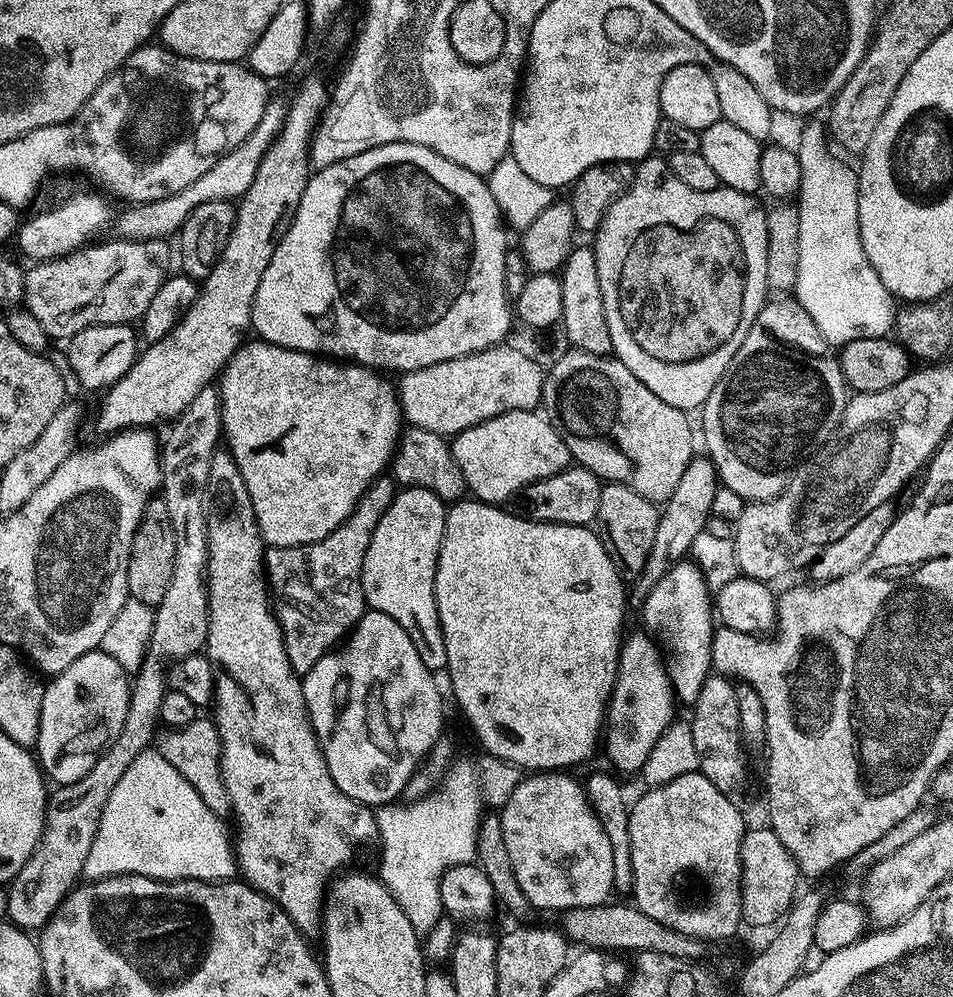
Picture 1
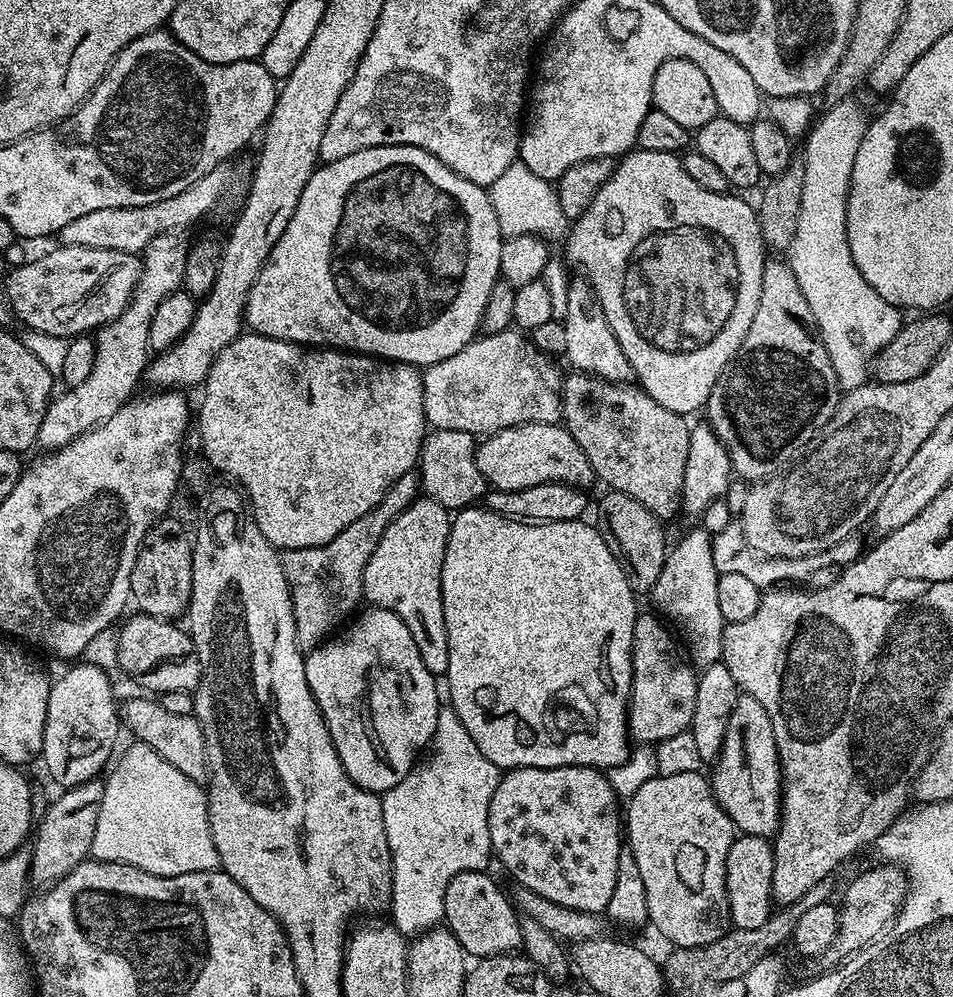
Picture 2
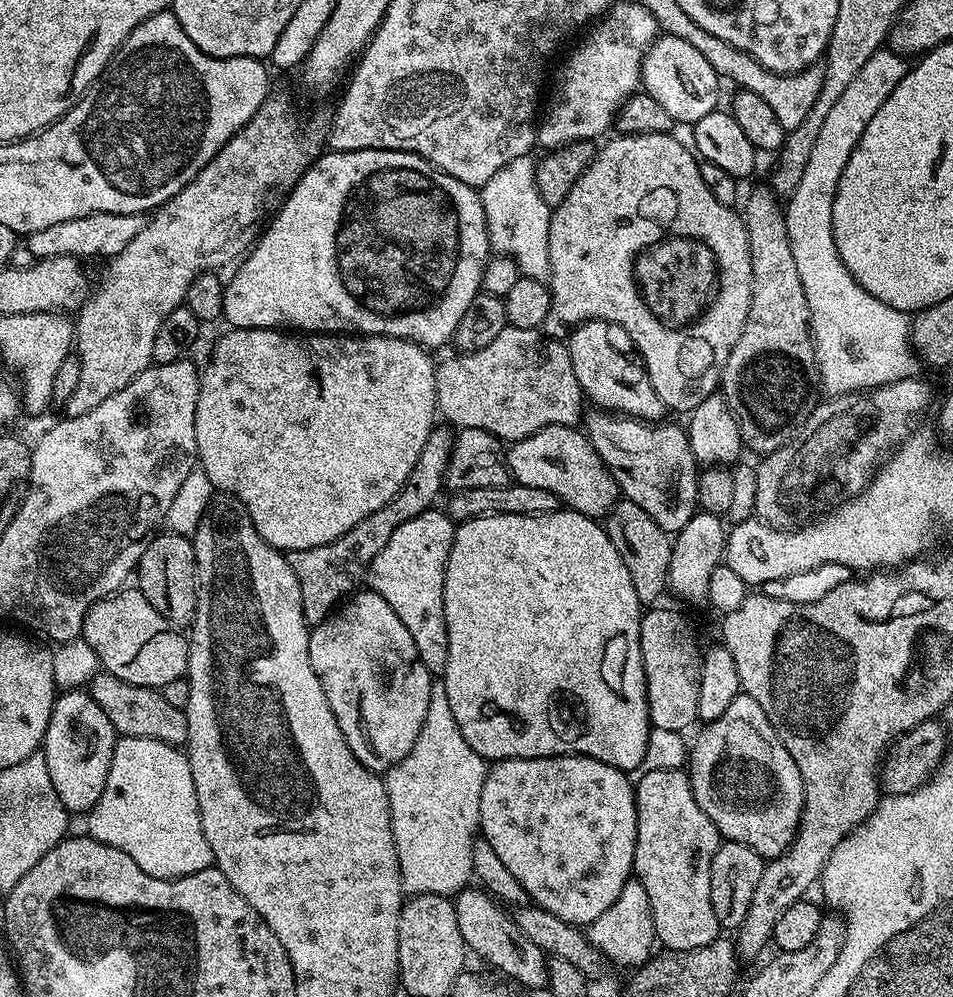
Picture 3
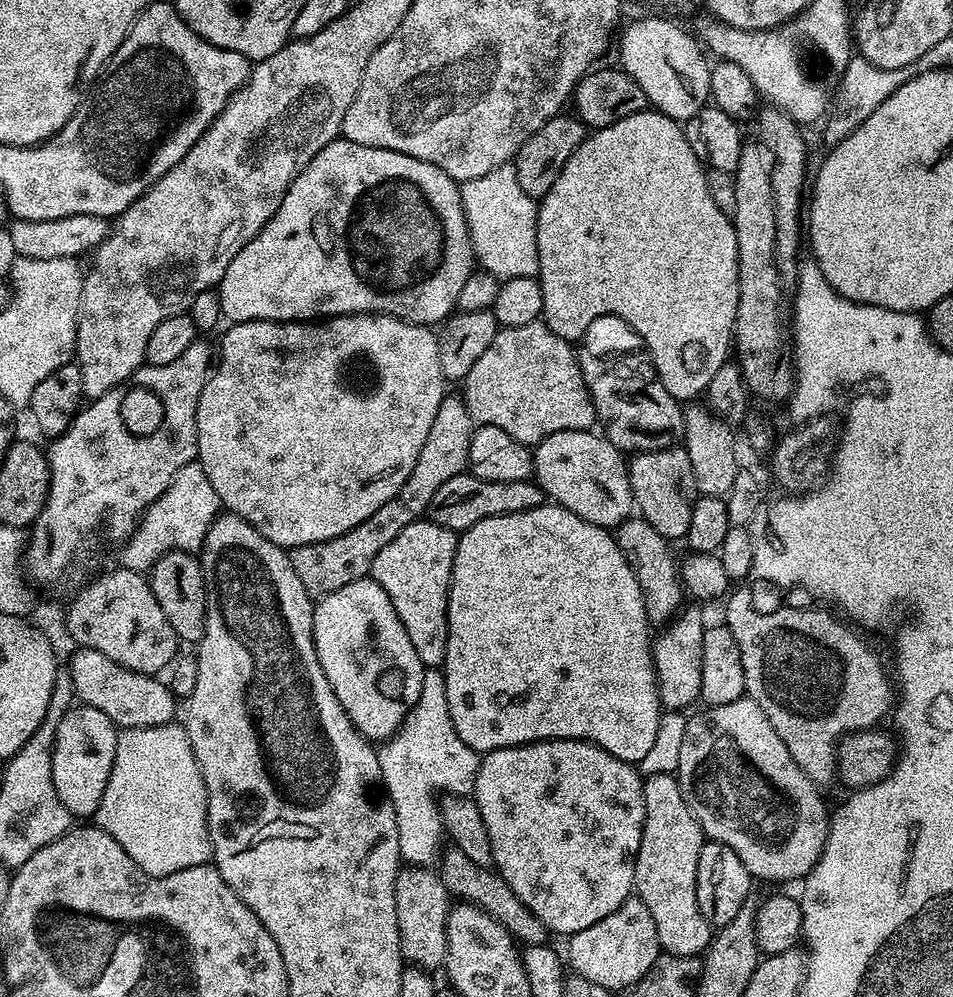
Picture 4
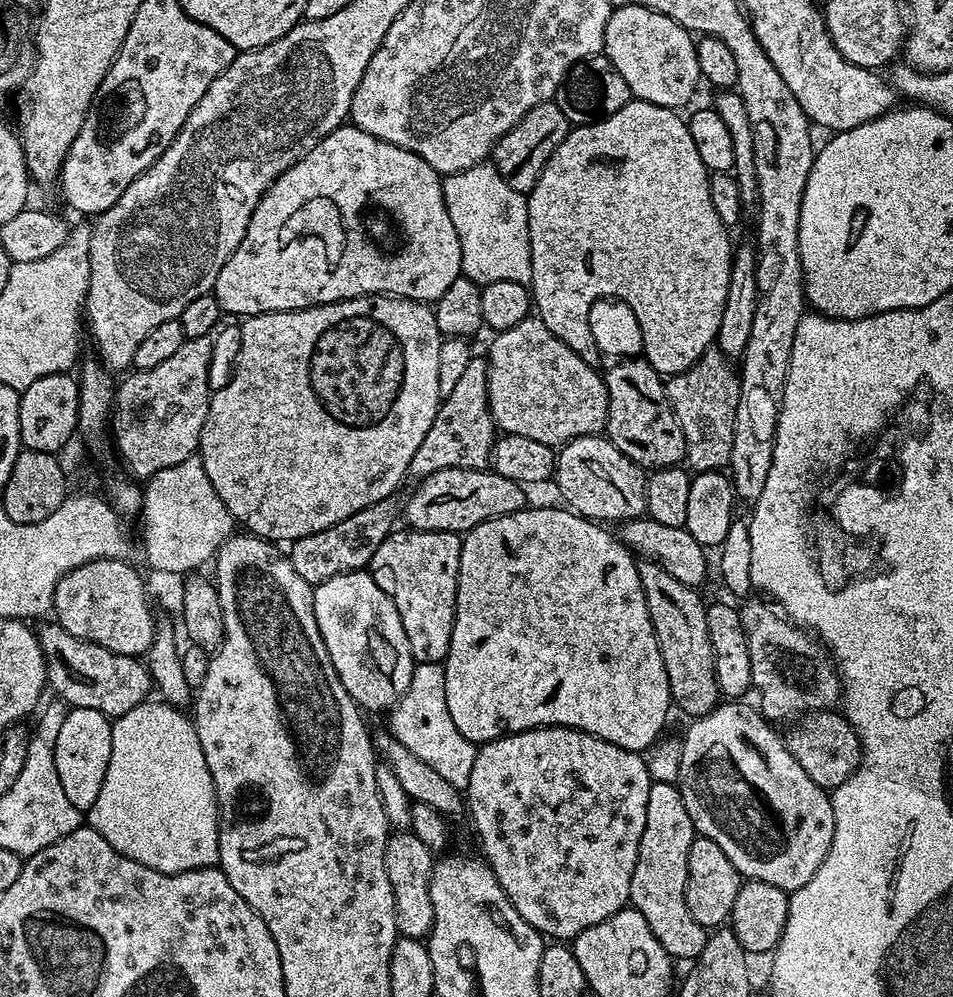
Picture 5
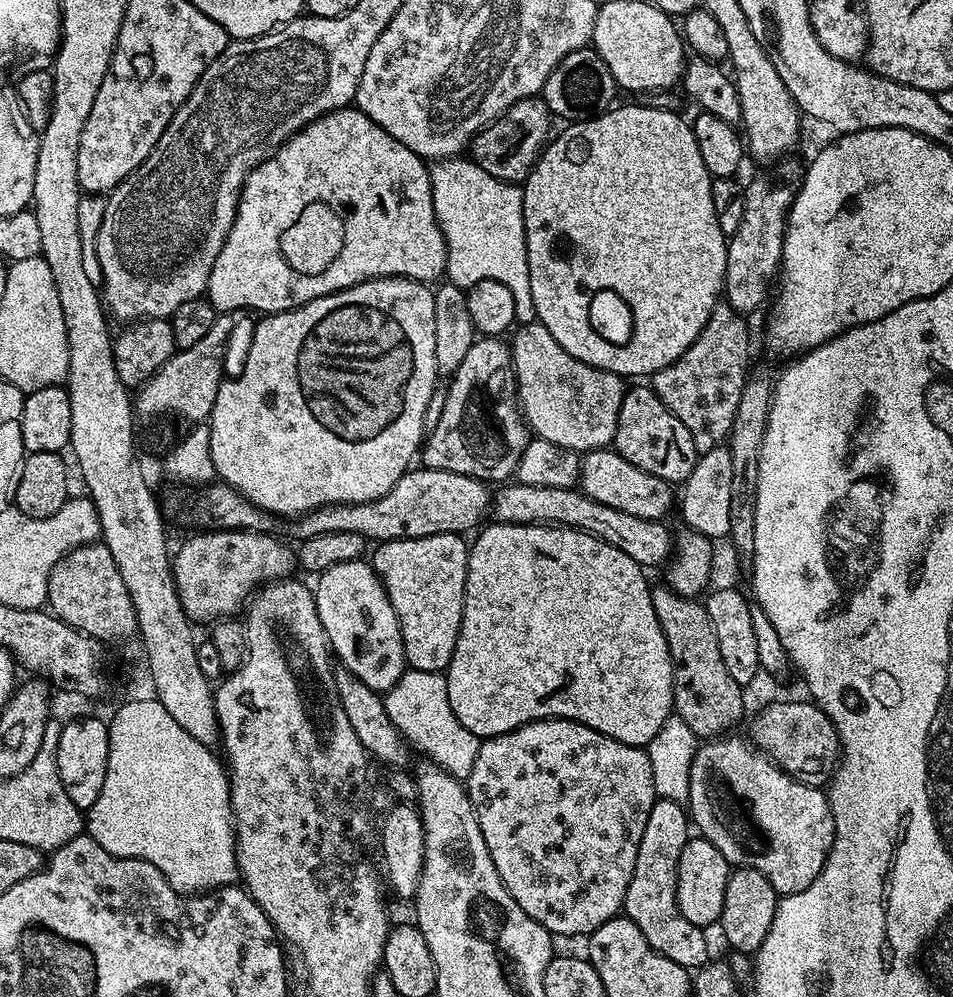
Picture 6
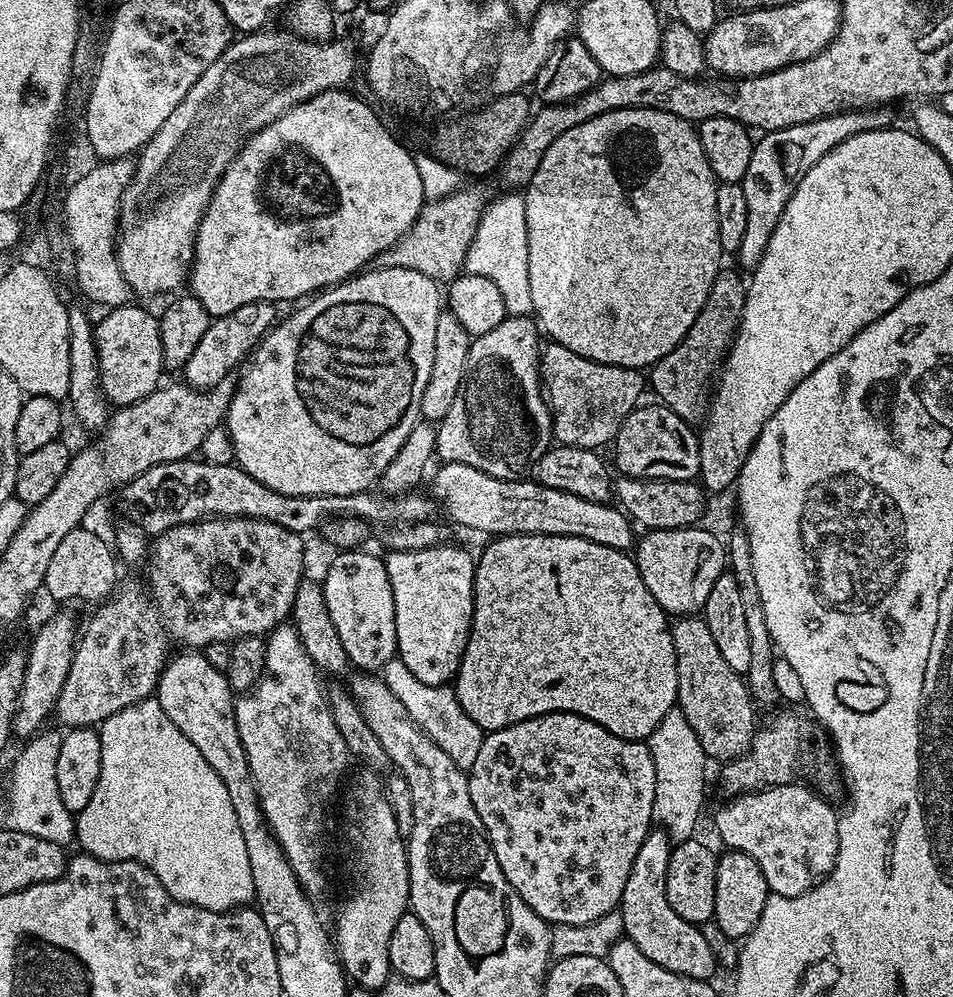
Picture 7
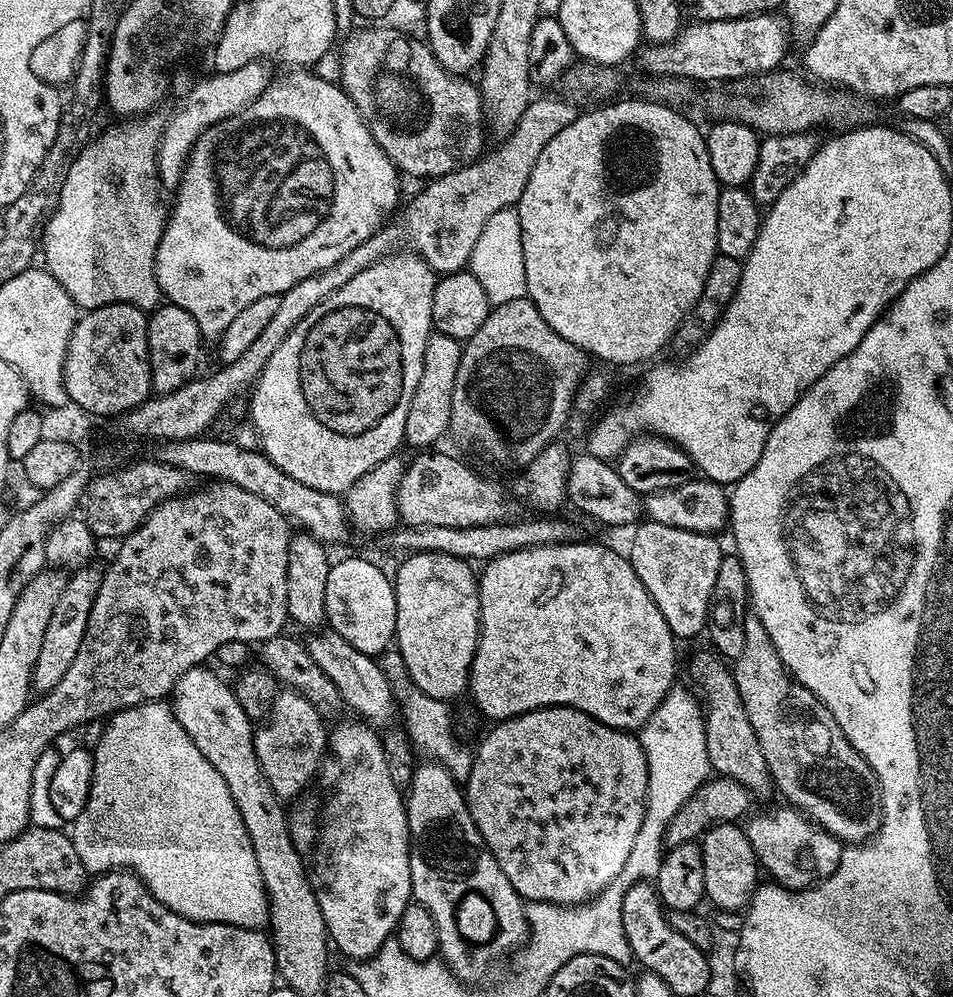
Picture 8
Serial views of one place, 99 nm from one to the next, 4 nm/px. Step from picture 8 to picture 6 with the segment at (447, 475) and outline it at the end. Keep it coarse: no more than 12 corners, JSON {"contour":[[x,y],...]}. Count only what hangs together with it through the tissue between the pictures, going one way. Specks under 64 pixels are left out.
{"contour":[[509,483],[502,524],[578,528],[640,567],[674,551],[667,523],[594,502],[575,488]]}

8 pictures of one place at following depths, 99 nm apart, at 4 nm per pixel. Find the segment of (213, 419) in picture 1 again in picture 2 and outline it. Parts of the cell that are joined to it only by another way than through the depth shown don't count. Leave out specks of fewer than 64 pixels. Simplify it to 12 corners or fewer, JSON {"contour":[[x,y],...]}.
{"contour":[[104,780],[64,788],[39,817],[30,880],[47,886],[89,857]]}

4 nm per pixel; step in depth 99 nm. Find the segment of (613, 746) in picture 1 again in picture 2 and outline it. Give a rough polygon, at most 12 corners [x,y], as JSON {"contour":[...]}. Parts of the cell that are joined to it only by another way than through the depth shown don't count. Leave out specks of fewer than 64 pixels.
{"contour":[[655,614],[631,638],[629,737],[692,724],[697,675]]}

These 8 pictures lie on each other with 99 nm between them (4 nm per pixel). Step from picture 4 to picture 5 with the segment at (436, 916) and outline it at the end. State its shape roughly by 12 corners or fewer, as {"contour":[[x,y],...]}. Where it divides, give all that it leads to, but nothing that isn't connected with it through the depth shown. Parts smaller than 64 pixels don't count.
{"contour":[[410,830],[389,835],[384,869],[396,931],[432,931],[434,854]]}

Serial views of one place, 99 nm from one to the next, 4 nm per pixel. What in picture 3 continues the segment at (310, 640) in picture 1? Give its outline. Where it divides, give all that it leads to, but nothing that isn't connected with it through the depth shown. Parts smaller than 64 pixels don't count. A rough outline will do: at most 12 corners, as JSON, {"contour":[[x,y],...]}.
{"contour":[[433,427],[382,510],[287,553],[308,625],[365,583],[402,522],[435,505],[453,429]]}

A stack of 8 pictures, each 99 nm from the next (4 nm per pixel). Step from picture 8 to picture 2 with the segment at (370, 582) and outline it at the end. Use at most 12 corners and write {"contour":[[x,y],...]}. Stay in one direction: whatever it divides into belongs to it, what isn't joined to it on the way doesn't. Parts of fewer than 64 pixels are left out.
{"contour":[[361,611],[304,657],[346,774],[383,794],[442,702],[406,622]]}

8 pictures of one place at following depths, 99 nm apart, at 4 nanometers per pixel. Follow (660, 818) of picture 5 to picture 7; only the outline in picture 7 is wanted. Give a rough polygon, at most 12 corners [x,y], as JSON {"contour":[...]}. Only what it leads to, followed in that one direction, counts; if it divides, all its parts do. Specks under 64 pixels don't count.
{"contour":[[649,831],[618,905],[624,936],[650,962],[711,981],[697,925],[666,898],[673,847]]}

